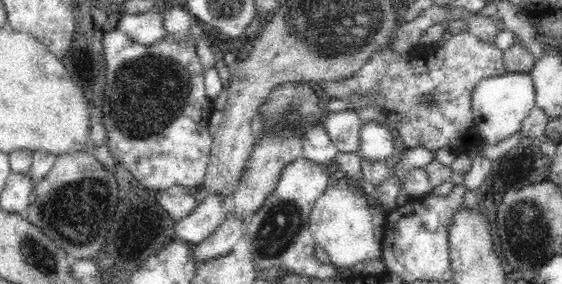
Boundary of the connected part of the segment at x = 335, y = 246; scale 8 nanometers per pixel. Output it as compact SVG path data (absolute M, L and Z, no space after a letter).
M342 183L328 185L316 200L309 216L311 234L317 246L328 254L330 264L335 267L350 268L364 261L381 259L382 246L374 239L372 223L374 210L370 208L369 201L367 195L352 192Z

